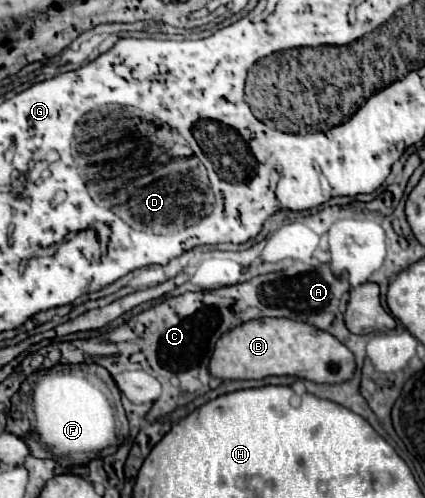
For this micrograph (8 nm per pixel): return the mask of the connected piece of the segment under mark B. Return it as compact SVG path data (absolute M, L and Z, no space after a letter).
M263 317L231 329L217 341L209 371L217 379L265 379L269 375L295 375L315 383L343 383L355 373L353 353L331 333L303 321Z

